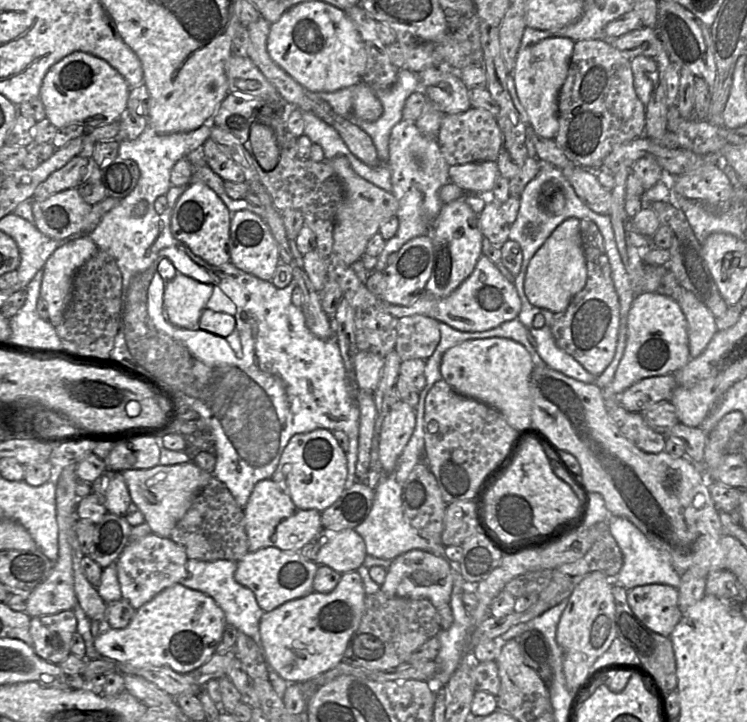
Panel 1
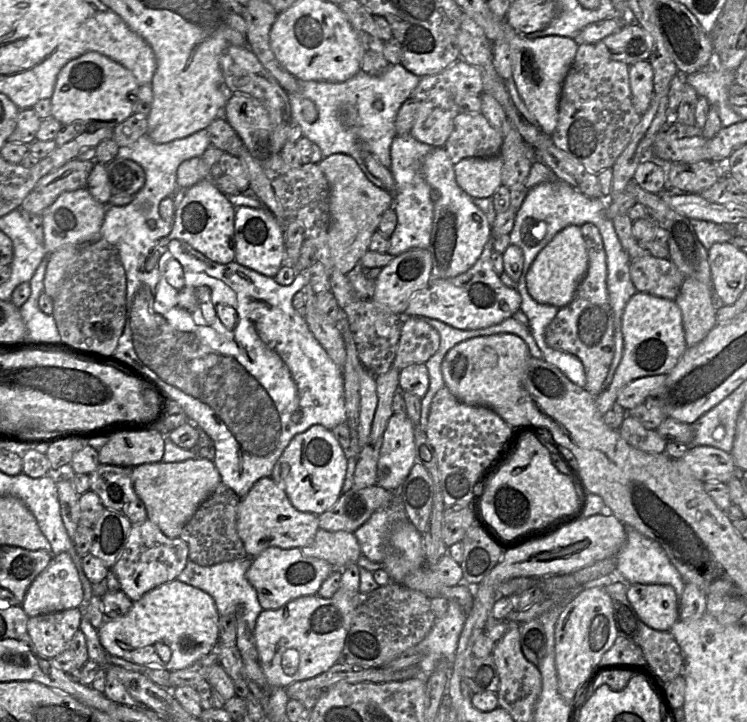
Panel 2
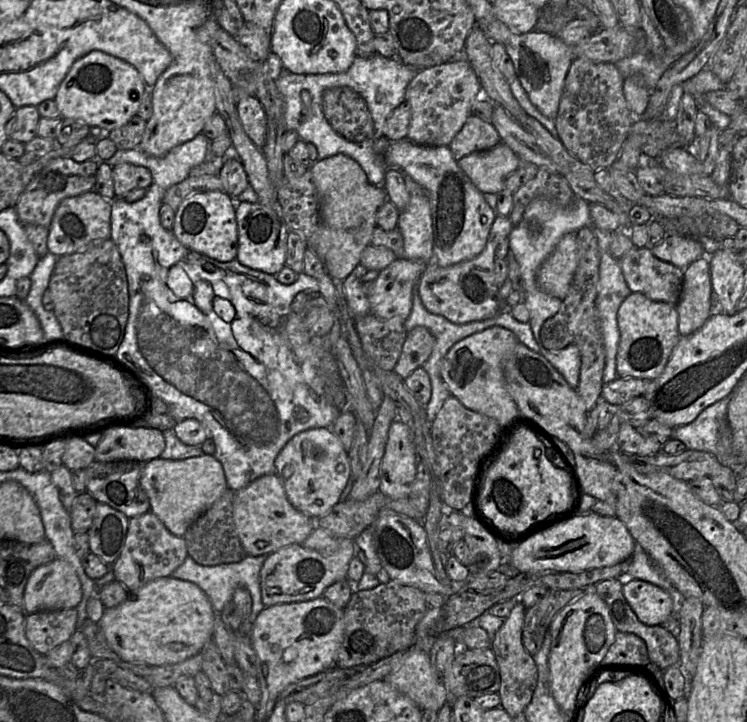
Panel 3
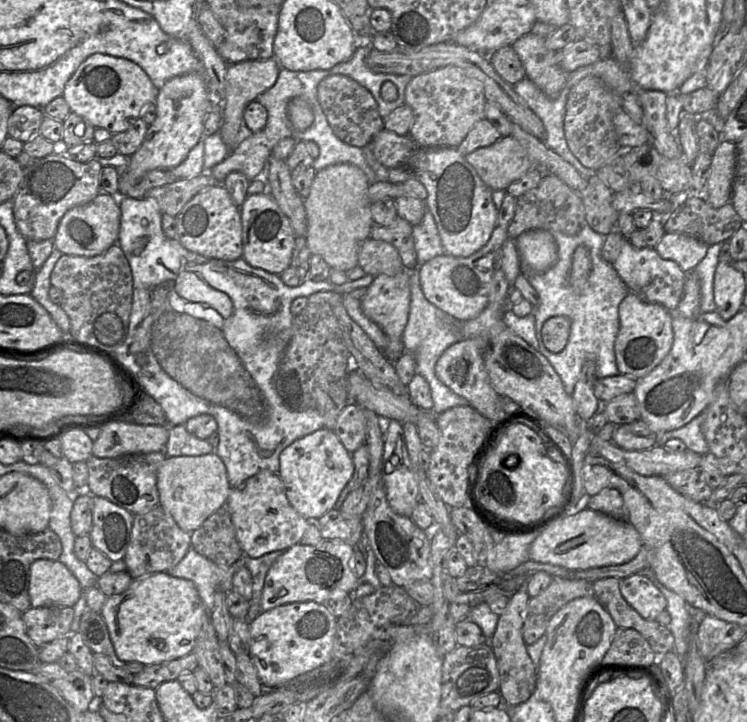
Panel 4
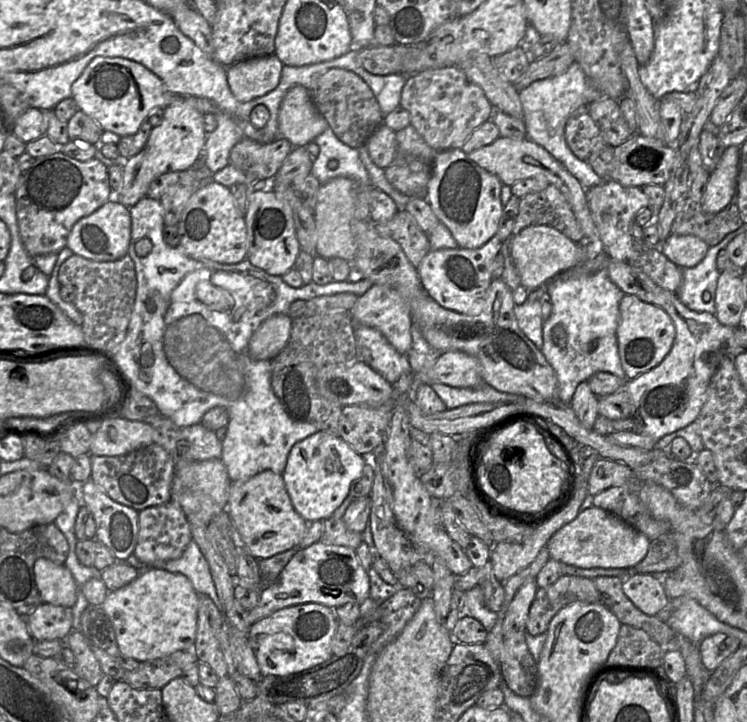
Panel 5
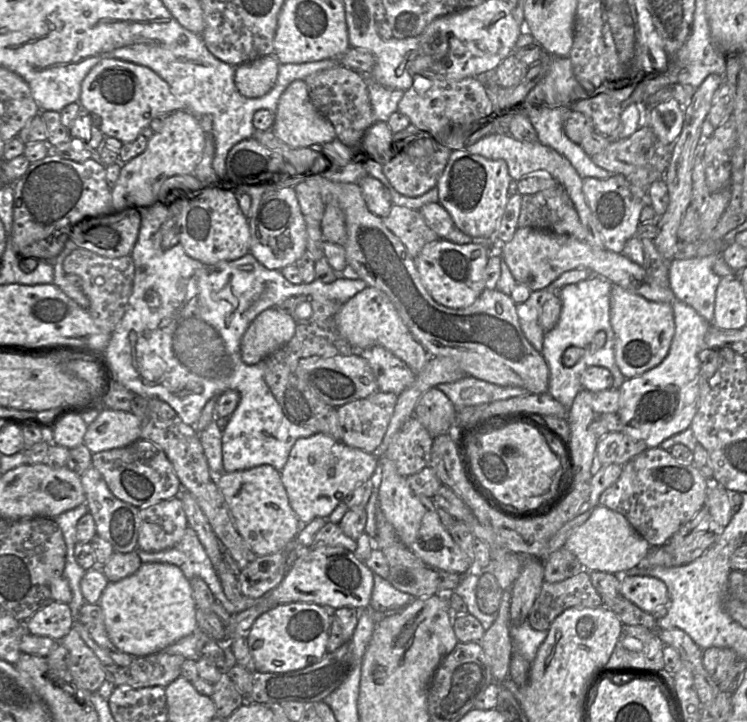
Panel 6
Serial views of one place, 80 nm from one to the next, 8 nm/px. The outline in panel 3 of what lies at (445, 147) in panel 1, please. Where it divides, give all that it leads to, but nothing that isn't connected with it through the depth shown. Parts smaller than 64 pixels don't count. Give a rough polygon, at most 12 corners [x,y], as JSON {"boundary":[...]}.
{"boundary":[[470,115],[449,148],[458,161],[493,148],[500,135],[491,123]]}

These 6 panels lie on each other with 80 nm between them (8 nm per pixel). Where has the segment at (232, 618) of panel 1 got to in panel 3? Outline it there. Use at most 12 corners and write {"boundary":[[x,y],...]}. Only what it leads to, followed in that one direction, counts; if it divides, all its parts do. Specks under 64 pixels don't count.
{"boundary":[[267,555],[199,565],[187,556],[170,576],[196,584],[216,614],[236,588],[251,596],[249,621],[265,607],[259,574]]}

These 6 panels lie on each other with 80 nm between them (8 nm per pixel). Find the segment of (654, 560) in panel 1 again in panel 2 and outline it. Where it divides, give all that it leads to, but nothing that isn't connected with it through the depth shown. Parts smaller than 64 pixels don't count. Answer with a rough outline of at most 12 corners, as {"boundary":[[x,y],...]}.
{"boundary":[[631,527],[616,571],[631,584],[685,583],[662,548]]}

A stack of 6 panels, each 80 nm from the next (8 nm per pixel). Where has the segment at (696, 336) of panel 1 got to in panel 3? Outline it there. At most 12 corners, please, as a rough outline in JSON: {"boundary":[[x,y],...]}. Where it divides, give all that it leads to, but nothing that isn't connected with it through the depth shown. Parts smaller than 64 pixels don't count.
{"boundary":[[709,258],[684,271],[676,304],[681,336],[711,316]]}

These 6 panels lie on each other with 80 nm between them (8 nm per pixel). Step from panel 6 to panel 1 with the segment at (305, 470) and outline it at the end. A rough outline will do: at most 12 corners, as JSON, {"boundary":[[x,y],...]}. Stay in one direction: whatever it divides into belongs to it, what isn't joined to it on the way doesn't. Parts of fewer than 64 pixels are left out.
{"boundary":[[330,430],[291,437],[271,479],[296,507],[342,495],[346,452]]}

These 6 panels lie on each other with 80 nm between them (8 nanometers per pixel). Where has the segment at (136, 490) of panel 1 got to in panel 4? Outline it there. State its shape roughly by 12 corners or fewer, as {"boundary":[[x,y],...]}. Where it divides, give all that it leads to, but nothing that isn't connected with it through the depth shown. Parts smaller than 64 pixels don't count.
{"boundary":[[214,452],[167,457],[159,506],[188,533],[231,490]]}

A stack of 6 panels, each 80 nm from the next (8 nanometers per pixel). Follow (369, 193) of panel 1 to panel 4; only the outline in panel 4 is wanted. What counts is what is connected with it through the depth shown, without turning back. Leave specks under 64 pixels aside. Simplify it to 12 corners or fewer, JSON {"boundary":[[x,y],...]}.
{"boundary":[[340,163],[304,200],[311,254],[358,265],[374,224],[369,181]]}

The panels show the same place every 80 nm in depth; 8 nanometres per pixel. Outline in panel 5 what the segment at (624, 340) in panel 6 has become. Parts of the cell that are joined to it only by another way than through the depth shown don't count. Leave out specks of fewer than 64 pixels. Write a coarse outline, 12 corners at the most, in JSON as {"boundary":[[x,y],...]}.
{"boundary":[[635,295],[616,331],[627,380],[662,362],[676,331],[669,314]]}

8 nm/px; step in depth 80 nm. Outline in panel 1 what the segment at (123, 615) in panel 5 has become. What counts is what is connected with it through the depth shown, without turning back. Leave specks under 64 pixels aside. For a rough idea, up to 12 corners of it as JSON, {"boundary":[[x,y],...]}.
{"boundary":[[176,583],[127,627],[94,640],[100,658],[189,674],[226,624],[211,597]]}

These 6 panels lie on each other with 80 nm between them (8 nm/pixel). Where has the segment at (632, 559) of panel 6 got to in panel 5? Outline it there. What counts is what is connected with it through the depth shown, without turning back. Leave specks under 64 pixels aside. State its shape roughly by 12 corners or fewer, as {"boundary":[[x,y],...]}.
{"boundary":[[591,506],[549,539],[550,558],[633,569],[650,540]]}

